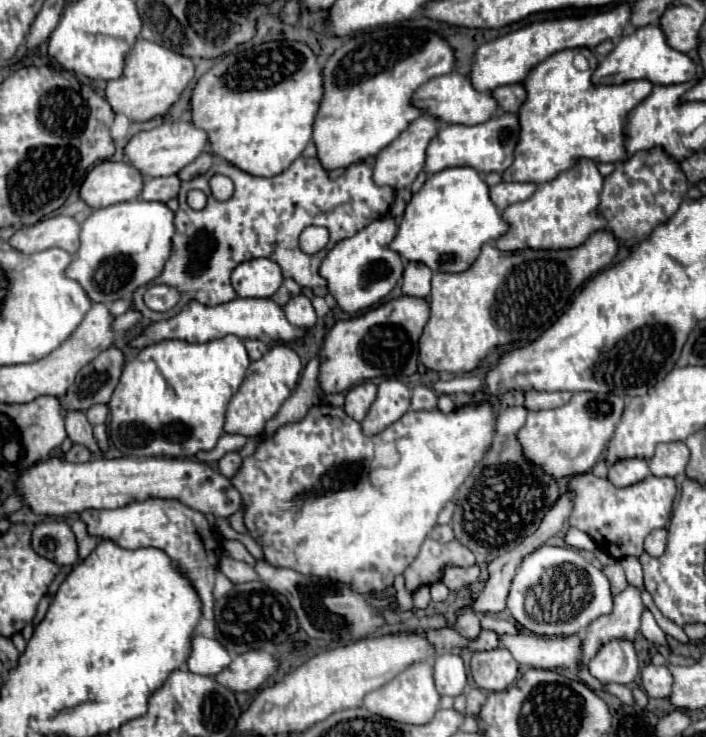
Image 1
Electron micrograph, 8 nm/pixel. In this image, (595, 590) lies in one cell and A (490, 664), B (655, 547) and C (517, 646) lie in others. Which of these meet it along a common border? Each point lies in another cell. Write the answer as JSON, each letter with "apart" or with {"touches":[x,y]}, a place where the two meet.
{"A":"apart","B":"apart","C":{"touches":[548,636]}}

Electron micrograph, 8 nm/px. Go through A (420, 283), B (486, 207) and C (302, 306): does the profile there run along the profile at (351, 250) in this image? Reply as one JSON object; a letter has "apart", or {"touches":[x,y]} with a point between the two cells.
{"A":{"touches":[402,273]},"B":{"touches":[394,250]},"C":"apart"}

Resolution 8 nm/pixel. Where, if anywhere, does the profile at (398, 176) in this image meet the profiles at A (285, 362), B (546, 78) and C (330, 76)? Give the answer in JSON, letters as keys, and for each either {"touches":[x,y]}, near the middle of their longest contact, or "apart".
{"A":"apart","B":"apart","C":{"touches":[399,134]}}

